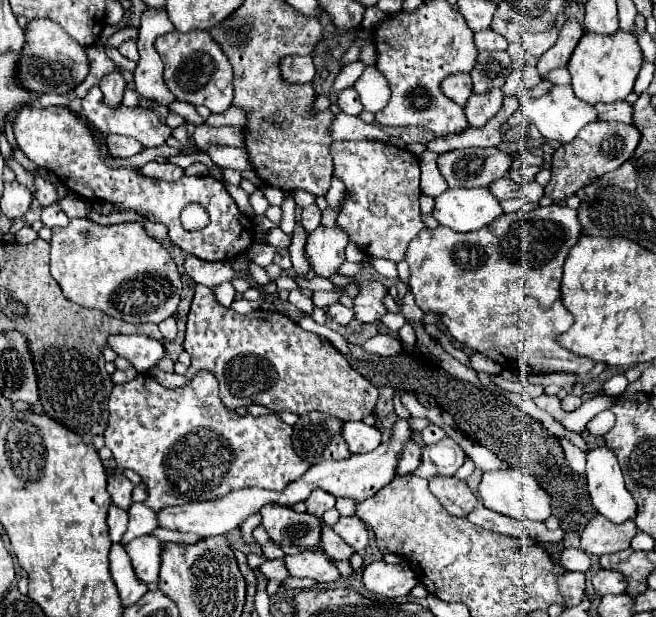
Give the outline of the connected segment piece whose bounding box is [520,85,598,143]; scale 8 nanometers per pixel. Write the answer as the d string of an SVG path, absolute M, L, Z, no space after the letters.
M570 85L552 87L546 95L534 97L528 105L520 105L520 107L522 107L522 113L528 119L528 123L536 125L538 131L542 133L542 137L552 139L552 141L558 141L558 143L570 143L584 125L588 125L588 123L592 123L592 121L598 119L596 117L596 109L590 103L580 101L572 93L572 87Z

